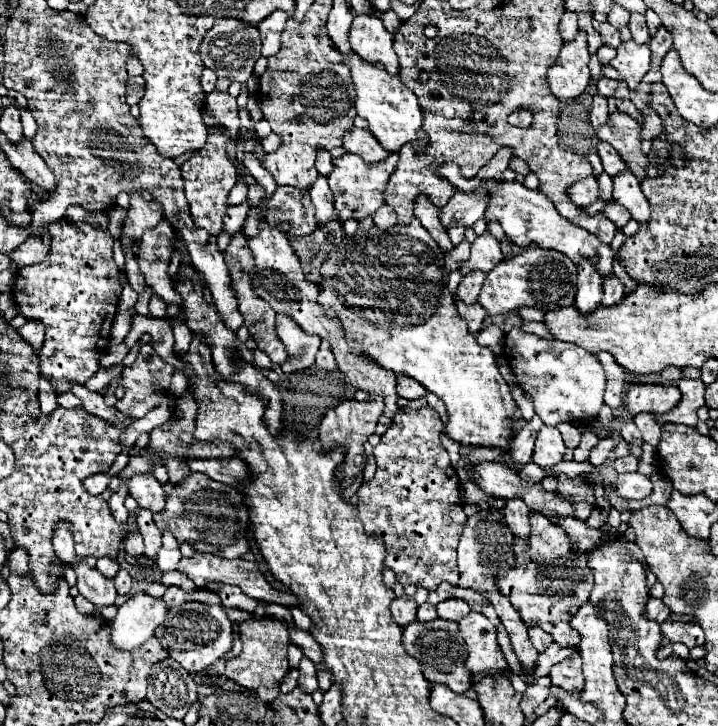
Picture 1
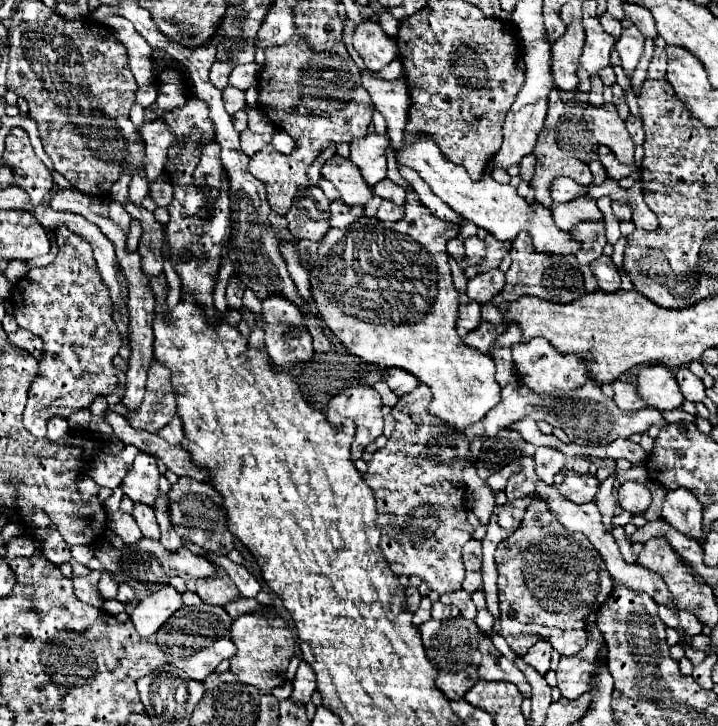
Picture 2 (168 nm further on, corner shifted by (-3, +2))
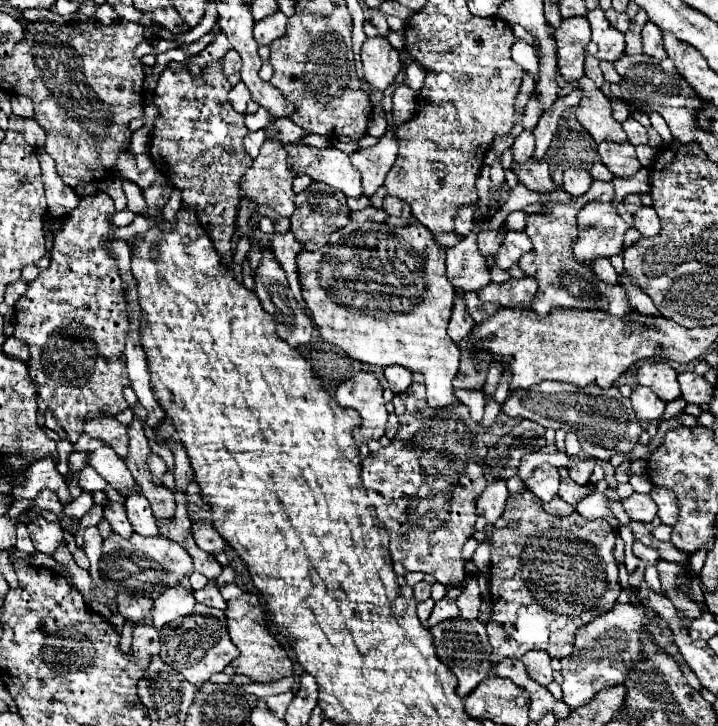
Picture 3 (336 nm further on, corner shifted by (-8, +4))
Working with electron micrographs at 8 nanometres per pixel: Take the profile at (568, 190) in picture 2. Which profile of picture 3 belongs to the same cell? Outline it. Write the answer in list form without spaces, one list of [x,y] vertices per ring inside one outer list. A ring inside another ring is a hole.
[[[530,158],[524,164],[512,162],[510,170],[516,174],[518,182],[522,186],[526,186],[528,190],[534,190],[534,192],[552,192],[552,190],[556,190],[554,182],[550,178],[550,172],[548,172],[548,164],[544,160],[538,162],[536,158]]]

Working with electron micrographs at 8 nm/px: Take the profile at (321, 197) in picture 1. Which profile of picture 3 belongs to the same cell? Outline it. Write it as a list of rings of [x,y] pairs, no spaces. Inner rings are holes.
[[[366,208],[366,210],[360,210],[360,212],[350,214],[350,218],[352,218],[352,222],[354,222],[354,220],[358,220],[358,222],[366,222],[366,220],[370,220],[370,222],[386,222],[388,214],[386,214],[384,210]]]

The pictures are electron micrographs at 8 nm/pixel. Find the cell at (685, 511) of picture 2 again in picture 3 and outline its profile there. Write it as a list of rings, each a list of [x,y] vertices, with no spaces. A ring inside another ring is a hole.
[[[654,486],[650,490],[650,498],[658,506],[658,518],[662,520],[662,524],[674,526],[674,522],[678,520],[678,502],[674,498],[674,492]]]

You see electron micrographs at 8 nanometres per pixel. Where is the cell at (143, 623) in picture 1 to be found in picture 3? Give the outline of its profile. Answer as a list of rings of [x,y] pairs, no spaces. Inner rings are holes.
[[[180,584],[168,588],[168,592],[164,592],[160,598],[154,600],[154,608],[152,608],[154,628],[160,630],[164,624],[172,622],[174,618],[192,614],[194,604],[196,604],[196,600],[194,600],[192,592],[188,592]]]

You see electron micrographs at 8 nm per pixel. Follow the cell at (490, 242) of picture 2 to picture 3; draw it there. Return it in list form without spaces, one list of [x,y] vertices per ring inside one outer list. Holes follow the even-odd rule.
[[[508,230],[504,236],[504,244],[500,246],[498,254],[496,254],[496,264],[504,270],[508,270],[510,266],[514,266],[522,254],[532,250],[532,242],[526,236],[526,232],[512,232]]]

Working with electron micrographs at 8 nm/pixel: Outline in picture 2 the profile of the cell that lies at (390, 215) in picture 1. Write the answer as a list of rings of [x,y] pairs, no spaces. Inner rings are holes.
[[[383,200],[379,206],[379,212],[377,212],[377,218],[383,222],[397,222],[403,218],[403,210],[395,202]]]

